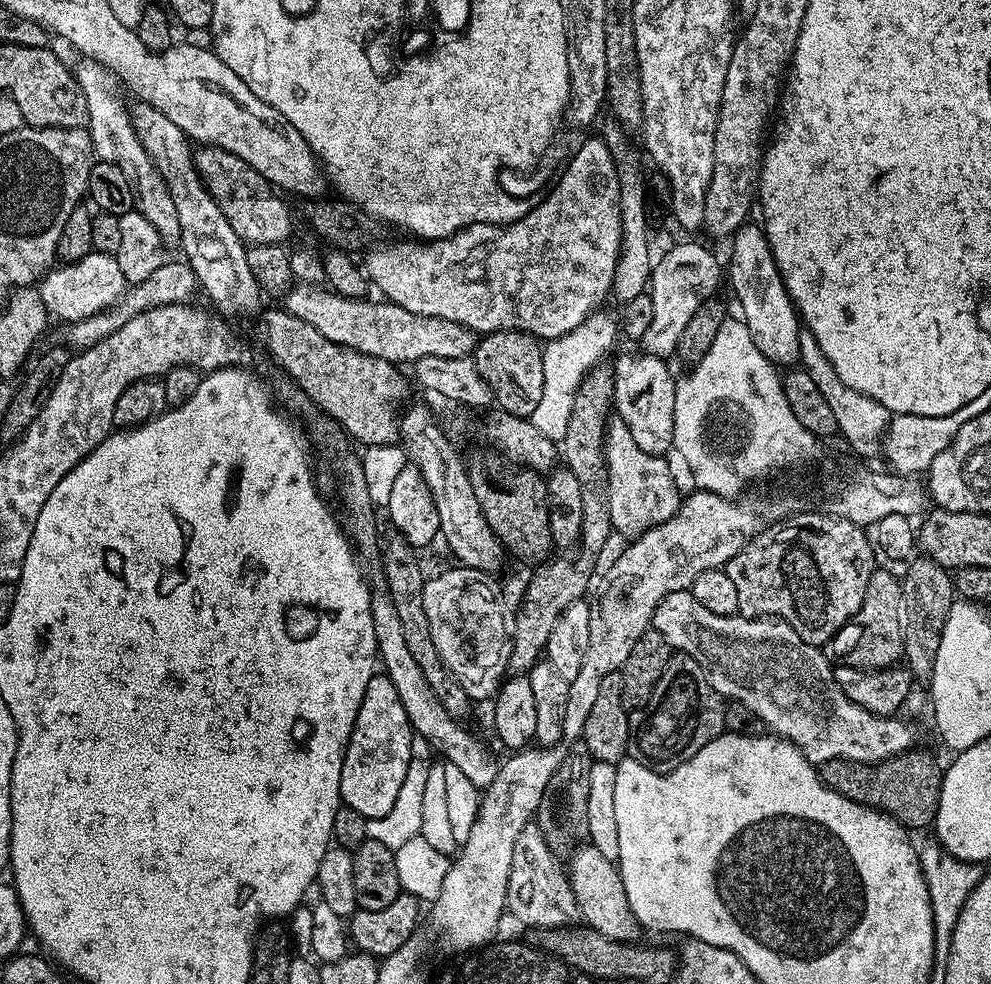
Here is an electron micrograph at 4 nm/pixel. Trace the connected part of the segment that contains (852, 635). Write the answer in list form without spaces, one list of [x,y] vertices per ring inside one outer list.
[[[892,572],[872,573],[870,586],[862,606],[853,614],[851,622],[832,635],[830,656],[845,668],[886,668],[895,665],[904,655],[904,639],[900,625],[901,581]]]

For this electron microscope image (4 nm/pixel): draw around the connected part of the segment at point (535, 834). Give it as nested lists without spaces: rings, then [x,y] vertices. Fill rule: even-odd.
[[[534,822],[527,824],[518,834],[518,842],[514,842],[506,908],[510,916],[512,912],[513,918],[528,928],[566,928],[575,925],[580,915],[568,873],[556,853],[546,846],[546,838]]]

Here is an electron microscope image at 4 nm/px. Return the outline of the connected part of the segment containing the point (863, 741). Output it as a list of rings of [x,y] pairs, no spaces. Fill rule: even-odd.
[[[685,590],[675,592],[674,594],[666,594],[666,598],[662,598],[662,602],[654,610],[652,615],[651,627],[658,633],[662,634],[662,638],[666,638],[668,645],[677,653],[694,658],[694,662],[698,662],[702,666],[702,670],[706,674],[706,678],[710,682],[710,686],[714,686],[714,690],[719,696],[723,696],[725,701],[736,701],[742,703],[751,712],[751,715],[761,720],[765,724],[769,733],[778,735],[784,740],[795,746],[808,761],[814,765],[822,765],[831,760],[853,760],[854,762],[862,762],[863,764],[881,764],[884,760],[891,760],[894,756],[901,756],[903,752],[909,751],[913,747],[912,744],[916,740],[916,732],[907,724],[906,721],[900,720],[896,716],[879,716],[878,714],[870,714],[870,710],[862,710],[862,706],[858,706],[854,702],[850,702],[850,698],[846,698],[846,694],[842,694],[842,690],[834,682],[834,674],[832,673],[833,665],[830,663],[829,657],[824,656],[819,647],[814,644],[807,644],[802,638],[798,638],[798,634],[784,620],[775,618],[765,618],[763,616],[723,616],[722,614],[714,614],[714,610],[706,610],[706,606],[702,606],[702,602],[698,602],[698,598],[694,598],[691,591]]]

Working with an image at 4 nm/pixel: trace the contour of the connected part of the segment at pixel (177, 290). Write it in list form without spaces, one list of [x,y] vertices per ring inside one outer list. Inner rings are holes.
[[[166,262],[162,266],[158,266],[158,270],[154,270],[154,274],[150,274],[150,278],[146,278],[146,282],[138,282],[125,287],[124,295],[111,308],[107,308],[105,312],[99,312],[90,318],[71,321],[65,327],[68,329],[64,332],[64,340],[66,342],[64,344],[72,350],[89,348],[98,342],[102,342],[102,338],[110,338],[110,334],[114,334],[114,330],[126,326],[126,322],[130,322],[130,318],[142,314],[148,308],[191,301],[193,299],[191,296],[198,292],[198,281],[194,270],[188,263],[179,263]]]

